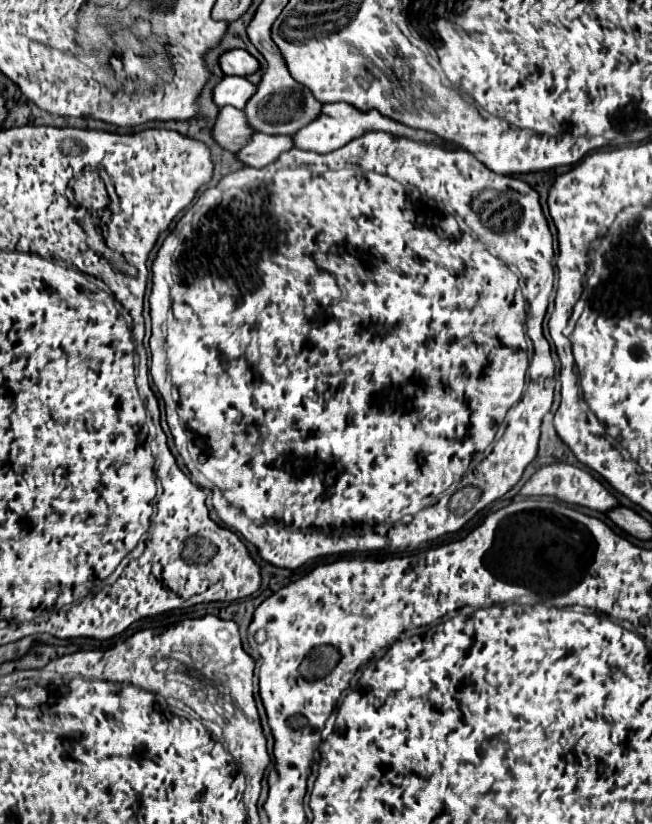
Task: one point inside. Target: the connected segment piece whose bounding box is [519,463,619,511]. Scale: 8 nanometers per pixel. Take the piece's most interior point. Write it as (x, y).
(570, 484)

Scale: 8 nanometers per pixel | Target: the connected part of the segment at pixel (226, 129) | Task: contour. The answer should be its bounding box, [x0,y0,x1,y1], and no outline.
[211,105,253,153]

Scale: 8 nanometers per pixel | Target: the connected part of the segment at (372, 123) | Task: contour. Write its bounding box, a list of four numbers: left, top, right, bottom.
[293,103,443,153]

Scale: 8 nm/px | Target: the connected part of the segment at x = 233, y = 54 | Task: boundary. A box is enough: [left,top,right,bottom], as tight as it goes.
[219,49,259,77]

